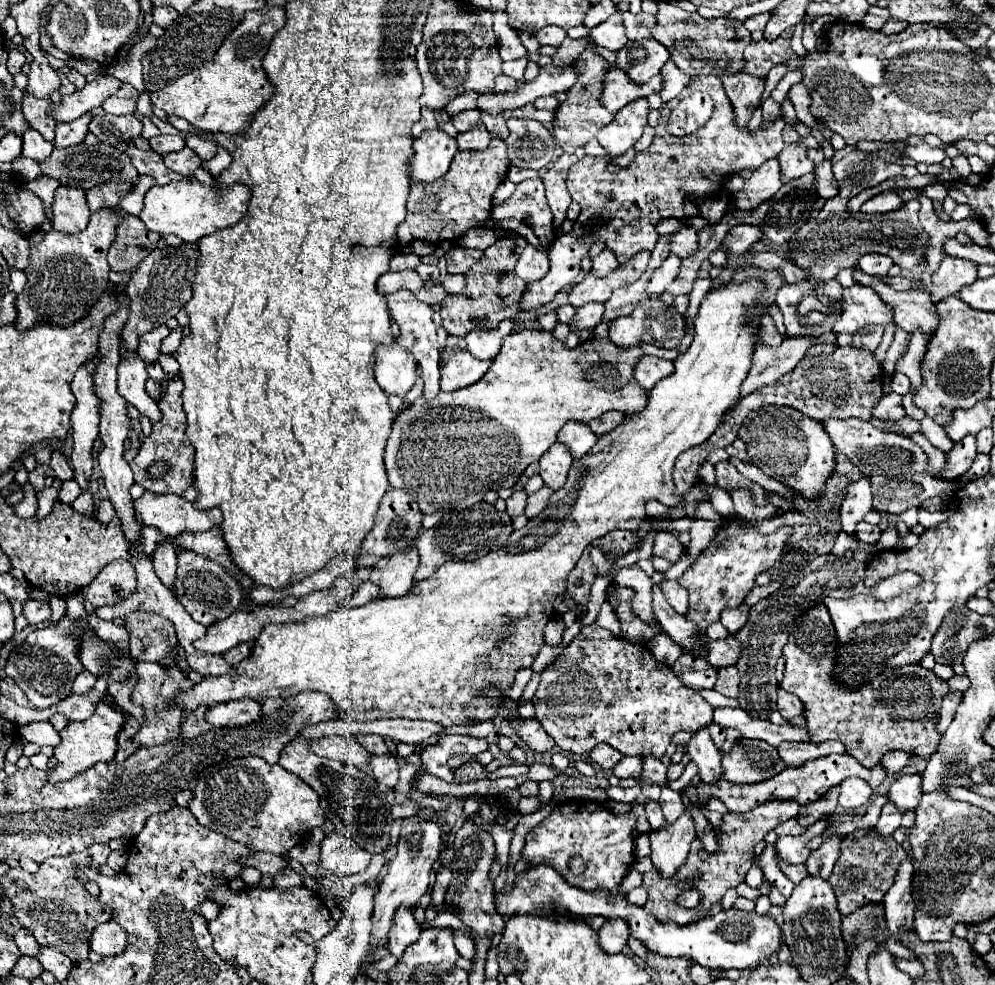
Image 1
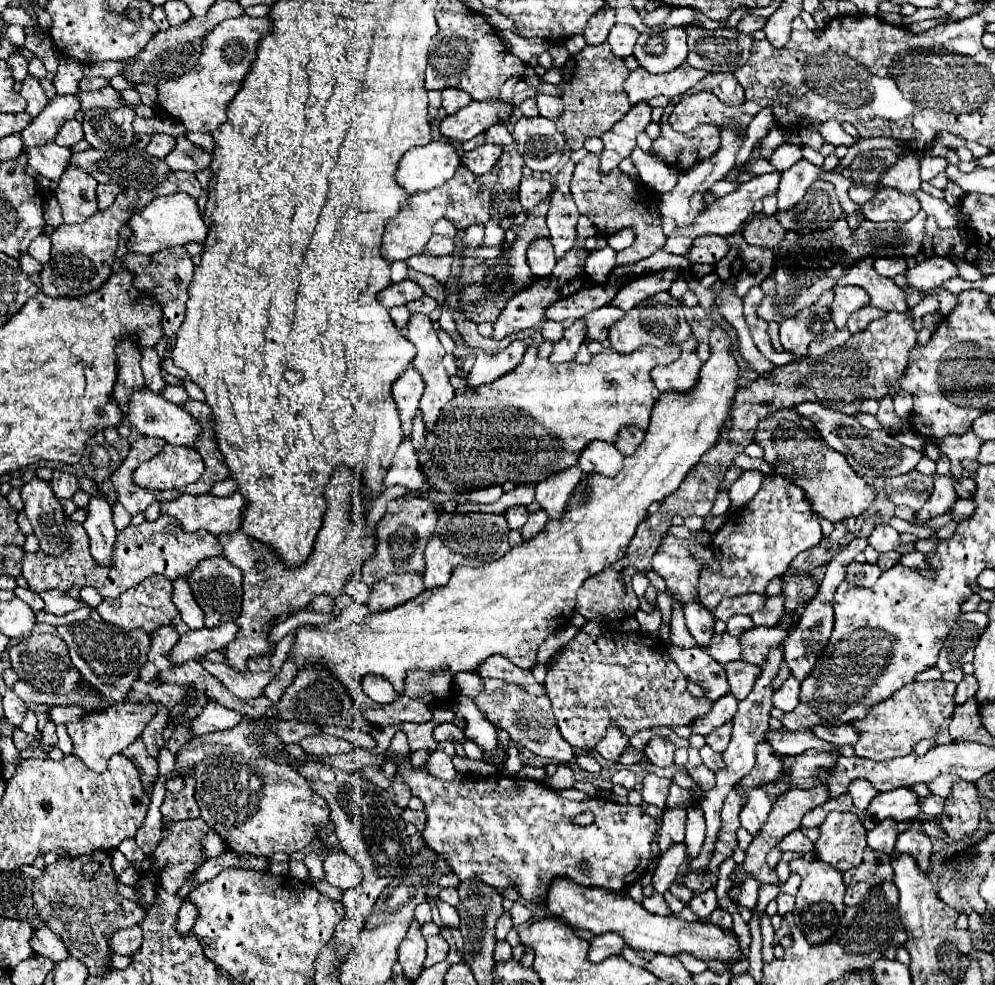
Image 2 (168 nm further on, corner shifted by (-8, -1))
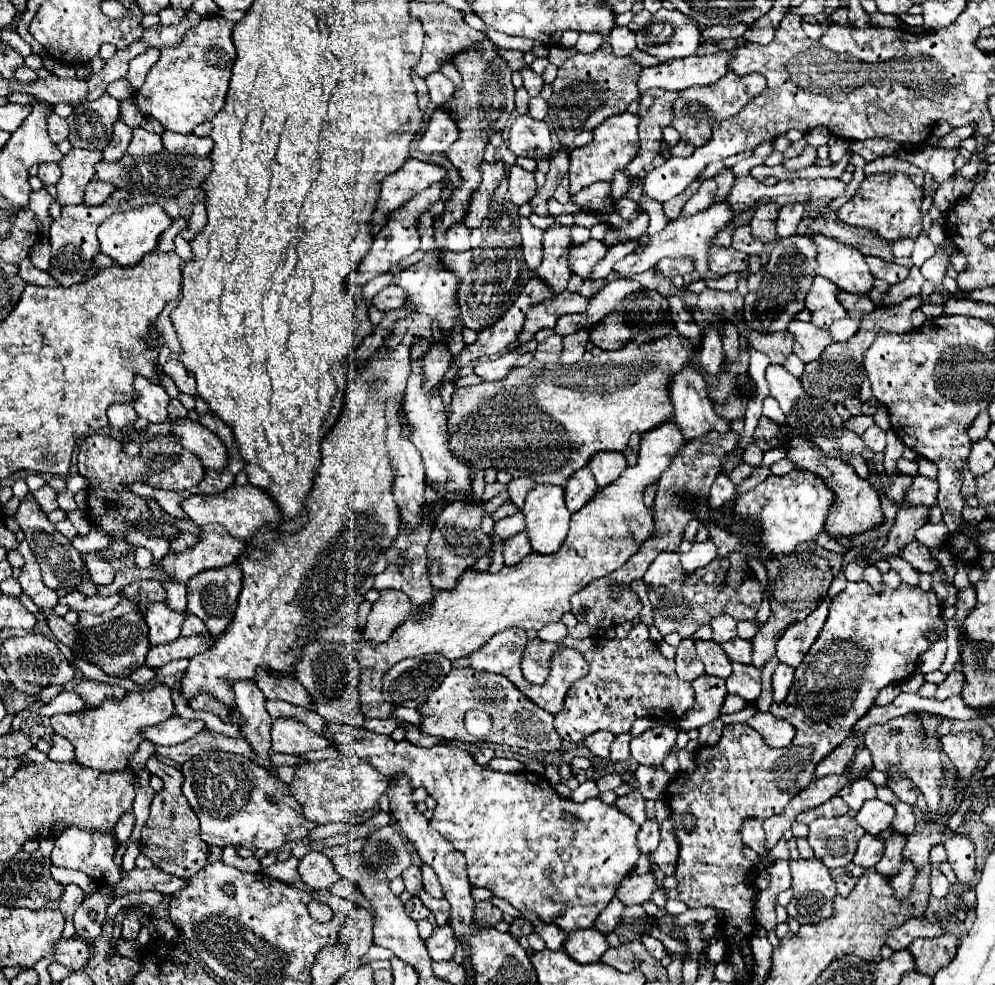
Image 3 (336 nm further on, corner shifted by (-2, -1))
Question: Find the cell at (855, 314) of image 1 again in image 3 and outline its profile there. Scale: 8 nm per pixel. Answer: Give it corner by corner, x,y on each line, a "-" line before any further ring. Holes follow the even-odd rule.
814,277
814,283
804,301
816,327
832,325
832,321
846,317
846,309
836,299
836,291
838,287
834,287
834,283
830,283
828,279

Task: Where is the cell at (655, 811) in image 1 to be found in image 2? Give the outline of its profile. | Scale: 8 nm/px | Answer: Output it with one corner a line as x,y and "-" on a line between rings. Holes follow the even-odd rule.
646,775
644,777
644,789
642,789
642,797
646,803
652,803
660,809
666,807
666,797
668,797
668,787
670,787
670,779
662,779
658,775

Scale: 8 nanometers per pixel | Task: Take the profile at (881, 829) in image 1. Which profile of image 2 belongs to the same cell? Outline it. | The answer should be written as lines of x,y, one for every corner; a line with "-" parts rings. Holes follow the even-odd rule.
884,819
878,823
878,827
874,827
872,831
868,831
868,847
872,847
874,851
880,853
892,853
896,839
898,839
898,823
894,819

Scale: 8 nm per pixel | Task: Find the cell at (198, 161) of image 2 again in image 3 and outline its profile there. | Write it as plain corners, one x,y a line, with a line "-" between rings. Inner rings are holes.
164,131
162,141
164,141
164,147
170,153
184,153
184,155
188,155
188,153
192,153
192,155
208,155
212,151
212,147
214,147
212,137
198,137
194,133
182,135
182,133

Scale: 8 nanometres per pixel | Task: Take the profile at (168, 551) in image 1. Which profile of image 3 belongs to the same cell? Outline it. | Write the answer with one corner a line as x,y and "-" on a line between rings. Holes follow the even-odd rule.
188,615
184,625
182,625
182,635
184,637
190,637
190,635
208,635
208,629
206,629
206,625
198,617

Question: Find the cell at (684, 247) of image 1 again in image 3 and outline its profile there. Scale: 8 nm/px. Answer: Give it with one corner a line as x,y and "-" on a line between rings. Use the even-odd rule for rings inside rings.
712,245
708,255
708,267
716,275
728,275
728,273
740,273
748,267
748,255
742,251
736,251
734,247
720,247

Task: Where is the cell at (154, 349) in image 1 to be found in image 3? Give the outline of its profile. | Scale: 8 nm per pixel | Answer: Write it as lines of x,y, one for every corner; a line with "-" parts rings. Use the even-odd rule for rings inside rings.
138,377
134,381
134,389
138,393
138,399
134,401
134,409
136,409
138,417
148,419
150,423
164,423
168,419
166,405
170,401
164,387
154,385
144,377

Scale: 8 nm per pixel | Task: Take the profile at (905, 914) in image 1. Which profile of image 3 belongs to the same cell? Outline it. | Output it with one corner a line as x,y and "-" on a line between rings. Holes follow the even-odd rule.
894,801
892,807
894,807
894,811
896,811
896,815
894,815
894,819
892,819
892,827
894,827
898,833
902,833
902,835
908,837
908,835
914,831
914,821
916,821
914,811
912,811
912,805
902,803
902,801

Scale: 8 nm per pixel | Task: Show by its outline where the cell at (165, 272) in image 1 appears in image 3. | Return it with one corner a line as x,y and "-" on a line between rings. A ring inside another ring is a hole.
116,403
114,407
108,409
108,423
114,427
114,429
126,429
130,425
134,425
134,421
138,419
132,403

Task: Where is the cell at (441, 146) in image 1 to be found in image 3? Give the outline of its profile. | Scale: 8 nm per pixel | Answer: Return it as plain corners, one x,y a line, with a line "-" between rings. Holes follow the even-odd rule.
408,159
400,171
396,171
394,175
382,181
376,211
372,213
372,219
370,219
370,235
372,237
378,235
398,207
402,207
406,201
410,201
416,193
424,191
432,183
442,181
444,175
446,175
446,169
438,165
424,163
418,159

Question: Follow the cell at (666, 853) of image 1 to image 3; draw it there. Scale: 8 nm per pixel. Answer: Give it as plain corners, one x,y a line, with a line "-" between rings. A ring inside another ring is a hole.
654,873
646,875
628,875
618,883
616,897
624,905
642,905
650,899
652,891
656,889
656,877

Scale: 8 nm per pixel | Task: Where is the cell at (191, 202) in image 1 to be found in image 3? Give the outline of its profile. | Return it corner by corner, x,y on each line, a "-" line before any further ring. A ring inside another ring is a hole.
144,205
132,209
128,213
114,213
98,227
98,241
100,253
108,255
120,267
134,267
142,261
142,257
156,249
158,237
164,229
168,229
172,219
162,211
160,205

